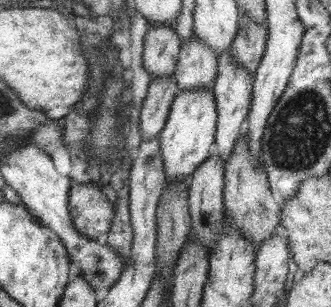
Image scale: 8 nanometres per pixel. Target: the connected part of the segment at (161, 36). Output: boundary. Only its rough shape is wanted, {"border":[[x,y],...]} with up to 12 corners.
{"border":[[149,23],[142,46],[151,77],[172,77],[182,40]]}

